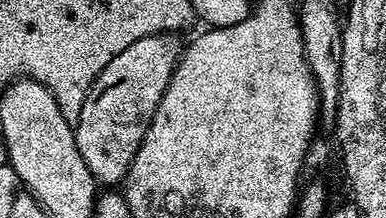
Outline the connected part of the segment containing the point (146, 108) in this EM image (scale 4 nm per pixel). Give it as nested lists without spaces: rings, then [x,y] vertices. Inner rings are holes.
[[[157,32],[148,38],[140,38],[140,42],[132,42],[132,46],[128,46],[128,50],[123,50],[121,54],[116,54],[116,58],[112,58],[112,62],[108,62],[108,66],[104,66],[104,70],[100,70],[96,82],[92,82],[92,86],[86,95],[84,110],[80,110],[80,118],[78,123],[73,125],[73,129],[76,146],[80,150],[80,158],[84,158],[84,166],[88,166],[88,170],[94,175],[94,179],[99,185],[118,186],[125,181],[128,170],[132,166],[132,158],[136,158],[136,150],[140,150],[140,146],[144,142],[144,134],[148,134],[148,126],[152,122],[152,114],[156,114],[156,106],[160,106],[160,98],[164,98],[164,90],[168,90],[168,82],[172,78],[174,68],[178,65],[179,56],[182,55],[184,44],[183,41],[180,42],[178,39],[177,35],[164,32]]]

